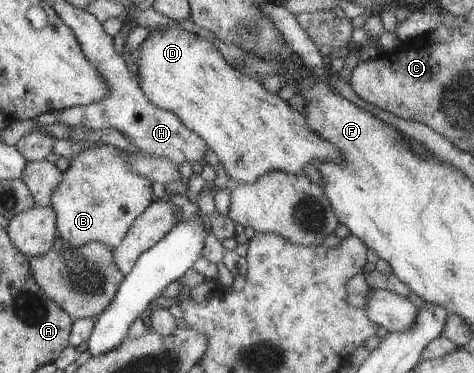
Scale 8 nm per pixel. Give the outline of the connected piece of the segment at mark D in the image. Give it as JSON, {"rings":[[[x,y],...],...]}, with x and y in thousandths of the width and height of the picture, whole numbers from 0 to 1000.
{"rings":[[[378,70],[333,75],[312,94],[289,137],[289,198],[297,206],[293,223],[300,244],[327,284],[369,303],[401,351],[422,365],[437,394],[456,408],[487,493],[536,491],[542,475],[574,456],[633,469],[641,466],[641,442],[652,437],[722,432],[719,405],[700,381],[654,349],[639,303],[595,271],[584,247],[574,252],[561,244],[546,209],[513,198],[511,188],[481,172],[451,115],[416,86],[399,86]]]}

